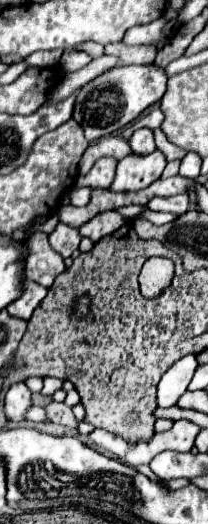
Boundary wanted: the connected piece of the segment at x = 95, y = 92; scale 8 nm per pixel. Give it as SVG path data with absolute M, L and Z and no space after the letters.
M156 65L114 67L76 91L76 105L72 117L84 127L86 139L96 141L134 121L144 109L160 101L164 91L166 91L166 73Z

